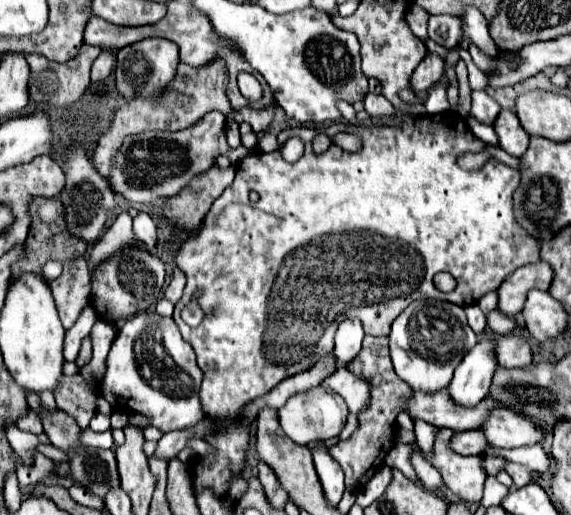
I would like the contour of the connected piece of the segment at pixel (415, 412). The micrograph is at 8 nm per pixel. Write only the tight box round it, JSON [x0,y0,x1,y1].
[404,388,502,432]

